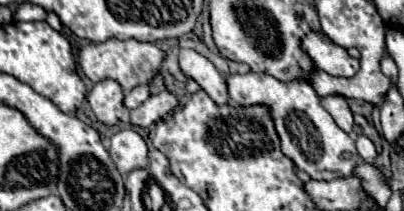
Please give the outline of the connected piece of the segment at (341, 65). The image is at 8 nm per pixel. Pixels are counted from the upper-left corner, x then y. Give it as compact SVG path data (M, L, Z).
M311 30L301 38L301 50L309 54L315 68L331 74L331 76L355 76L359 70L359 60L351 58L345 48L337 46L323 32Z

